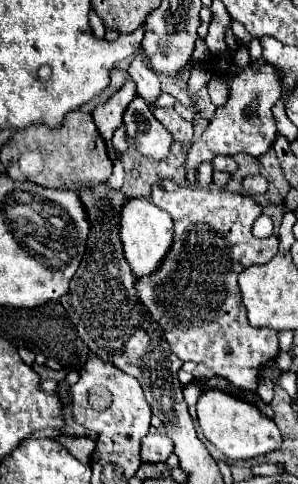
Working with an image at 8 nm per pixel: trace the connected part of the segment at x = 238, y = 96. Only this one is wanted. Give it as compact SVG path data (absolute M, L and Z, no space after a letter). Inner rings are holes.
M254 62L246 66L234 66L228 76L230 96L224 106L220 106L206 128L206 132L190 146L186 154L186 178L190 184L198 182L198 166L202 162L210 162L216 156L234 156L238 152L246 152L250 156L262 156L268 152L270 144L276 140L276 120L272 116L272 106L282 98L282 72L274 64L262 64L260 68Z

